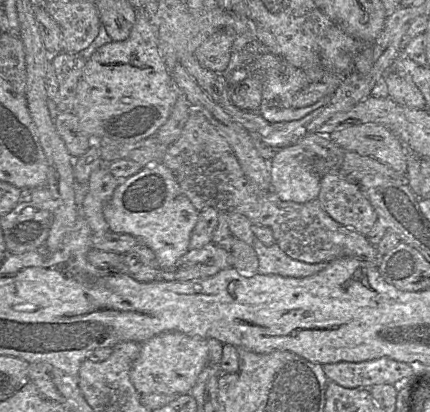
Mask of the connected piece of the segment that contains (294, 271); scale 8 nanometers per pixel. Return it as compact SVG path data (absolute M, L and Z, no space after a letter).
M256 237L252 246L259 261L257 273L261 275L305 278L323 271L328 264L310 264L292 259L277 244L266 246Z

